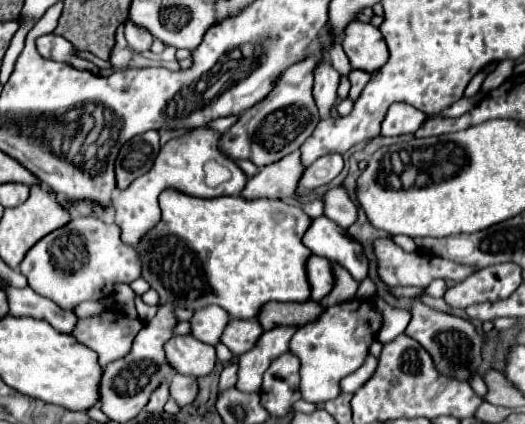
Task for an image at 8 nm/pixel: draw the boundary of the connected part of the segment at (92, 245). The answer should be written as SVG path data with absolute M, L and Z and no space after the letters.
M79 217L63 225L61 229L49 233L49 237L41 239L23 259L21 263L21 273L27 277L29 287L37 291L39 295L55 301L61 309L75 309L83 301L99 301L103 293L113 293L117 283L131 283L141 277L141 263L139 263L139 253L131 247L125 245L119 239L119 229L115 223L101 221L97 217Z

